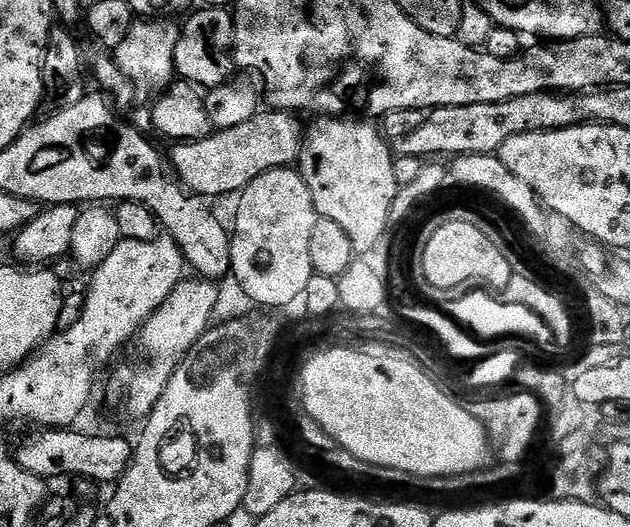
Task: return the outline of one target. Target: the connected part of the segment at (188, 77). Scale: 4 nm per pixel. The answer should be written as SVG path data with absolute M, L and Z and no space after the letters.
M207 6L198 8L187 17L188 21L183 21L174 62L177 77L181 81L200 90L211 90L233 79L234 76L232 72L232 68L234 69L234 49L232 47L234 16L228 8L209 8Z

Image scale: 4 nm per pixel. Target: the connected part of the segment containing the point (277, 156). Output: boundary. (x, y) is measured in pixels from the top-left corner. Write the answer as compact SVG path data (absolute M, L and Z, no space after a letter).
M261 110L250 122L213 131L200 140L177 143L170 164L181 184L189 192L205 198L239 194L254 178L275 168L295 165L300 159L300 146L305 129L291 112Z

